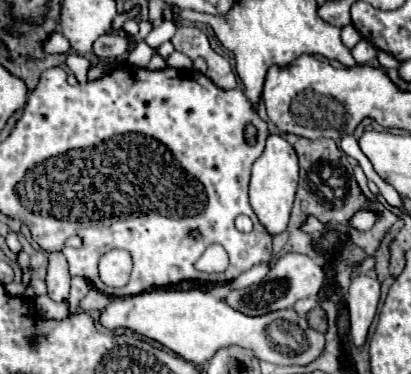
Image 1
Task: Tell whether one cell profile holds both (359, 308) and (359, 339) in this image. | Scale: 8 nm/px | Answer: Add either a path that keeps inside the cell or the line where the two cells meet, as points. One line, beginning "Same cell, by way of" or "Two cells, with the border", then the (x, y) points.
Same cell, by way of (360, 323)

